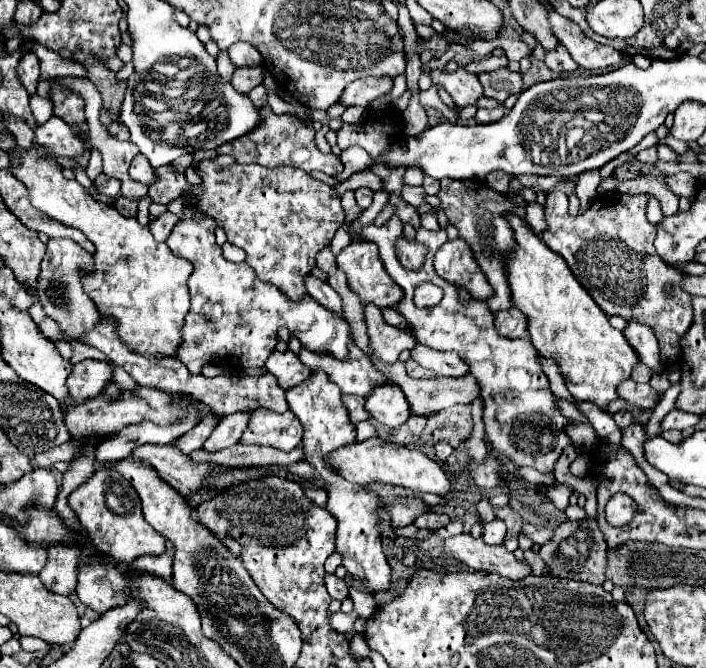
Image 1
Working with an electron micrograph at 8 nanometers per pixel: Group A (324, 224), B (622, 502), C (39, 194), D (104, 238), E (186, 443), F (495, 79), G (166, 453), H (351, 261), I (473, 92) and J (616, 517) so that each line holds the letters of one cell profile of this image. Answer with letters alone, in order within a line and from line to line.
A
B J
C D
E
F
G
H
I

